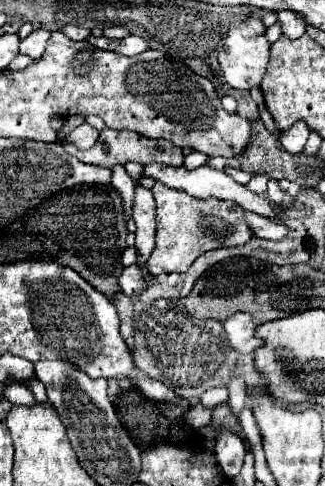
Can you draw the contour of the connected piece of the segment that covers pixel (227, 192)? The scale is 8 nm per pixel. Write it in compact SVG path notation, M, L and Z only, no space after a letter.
M151 163L151 165L145 165L145 173L143 175L149 175L161 183L165 183L167 187L175 187L175 189L183 189L185 193L197 197L197 199L207 199L207 197L217 197L217 199L229 199L229 201L235 201L237 205L241 205L243 209L247 211L253 211L257 215L263 215L263 217L269 217L269 219L275 219L277 217L277 207L253 193L247 185L241 185L237 183L231 175L227 175L225 171L215 171L211 167L199 167L199 169L193 169L193 171L187 171L183 165L181 167L167 167L167 165L161 165L161 163Z

